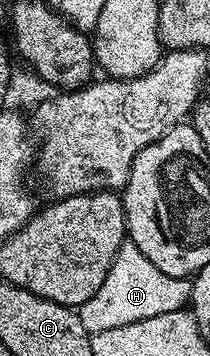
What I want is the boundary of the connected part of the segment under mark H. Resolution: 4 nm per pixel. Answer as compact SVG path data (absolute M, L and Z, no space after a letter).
M127 239L119 247L107 271L107 279L103 279L99 291L95 291L95 295L91 295L91 299L87 299L87 303L79 307L82 325L87 333L92 335L99 331L111 331L111 327L127 327L127 323L139 323L139 319L167 315L167 311L185 309L189 305L190 288L190 282L186 278L166 275L163 271L159 271L159 267L155 267L155 263L151 263L151 259L147 259L147 255L143 255L143 251L139 251L139 247L135 247L135 243Z

